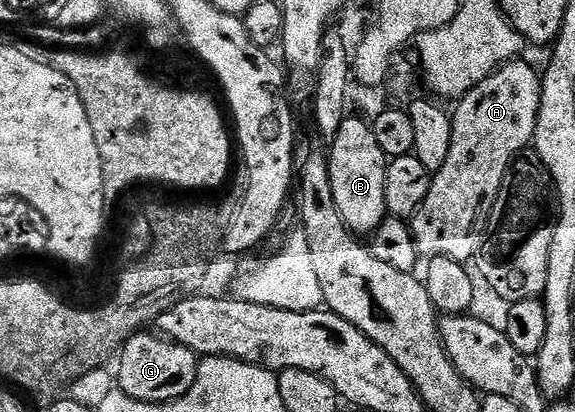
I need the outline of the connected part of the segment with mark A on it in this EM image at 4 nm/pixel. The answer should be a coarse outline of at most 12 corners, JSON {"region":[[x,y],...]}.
{"region":[[505,63],[457,100],[448,161],[409,224],[419,256],[481,252],[542,77]]}

